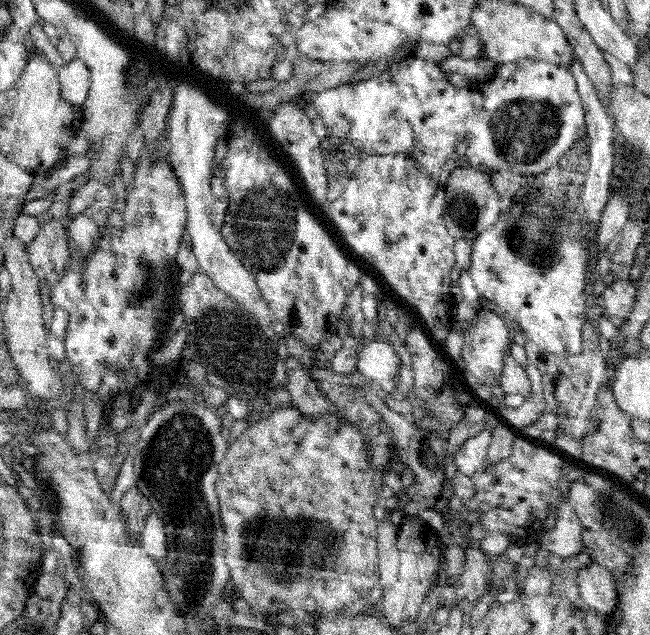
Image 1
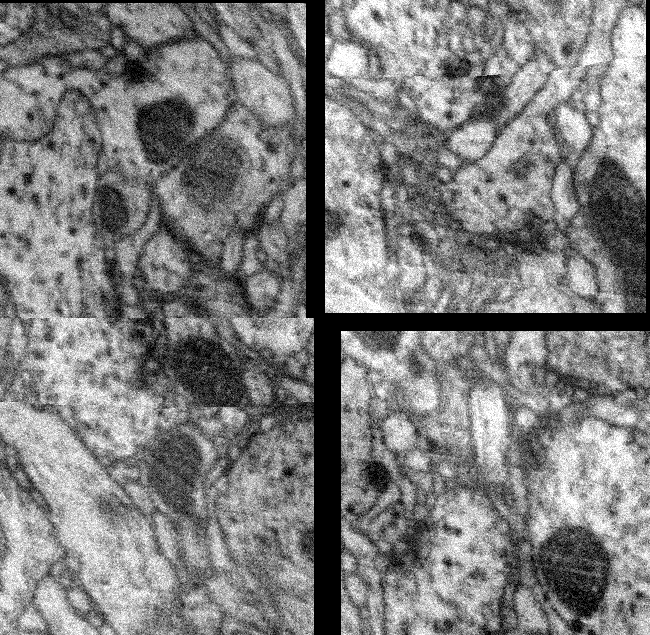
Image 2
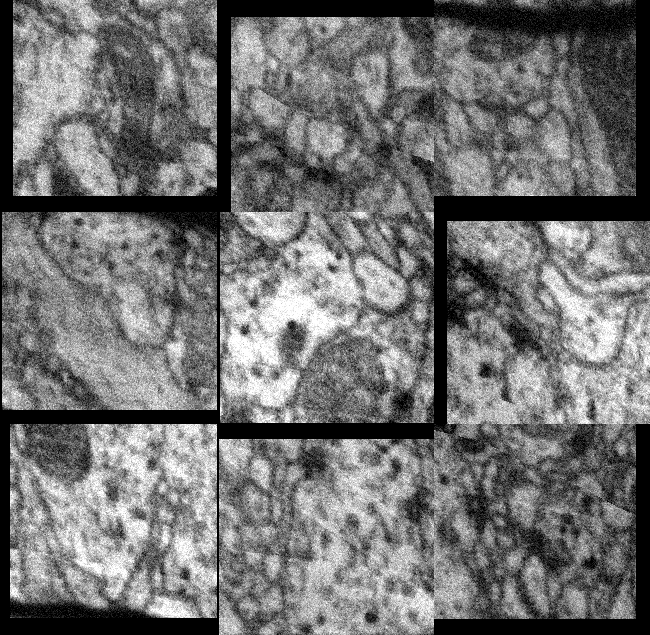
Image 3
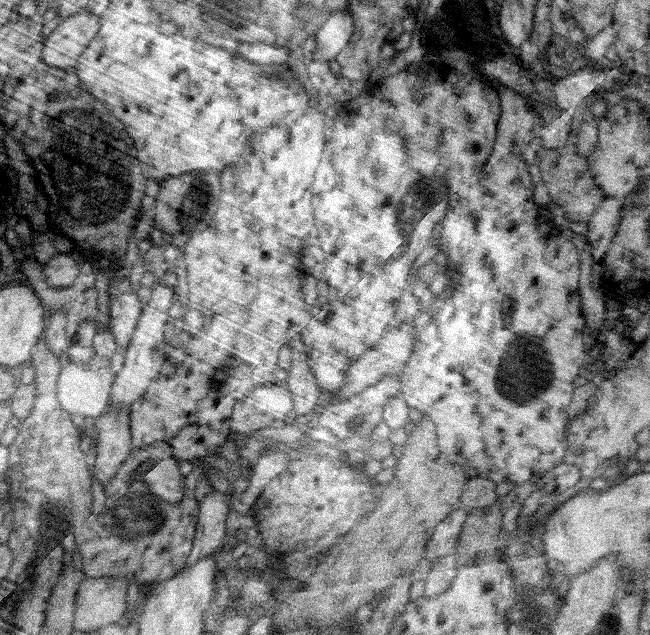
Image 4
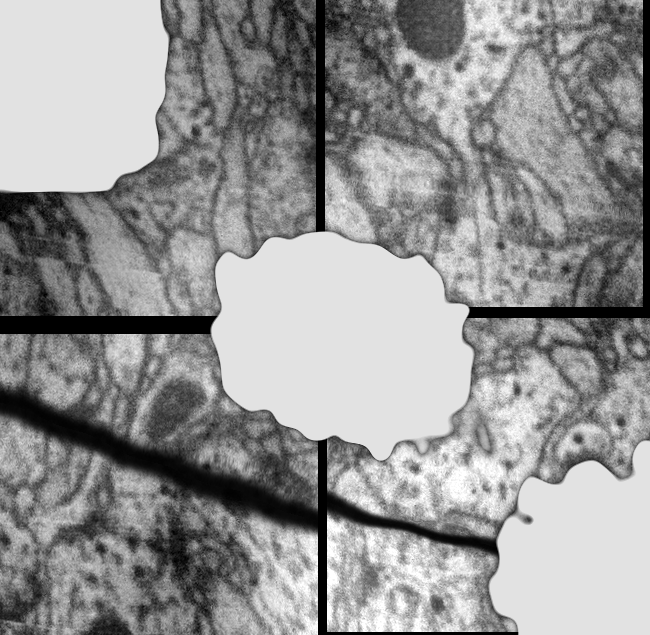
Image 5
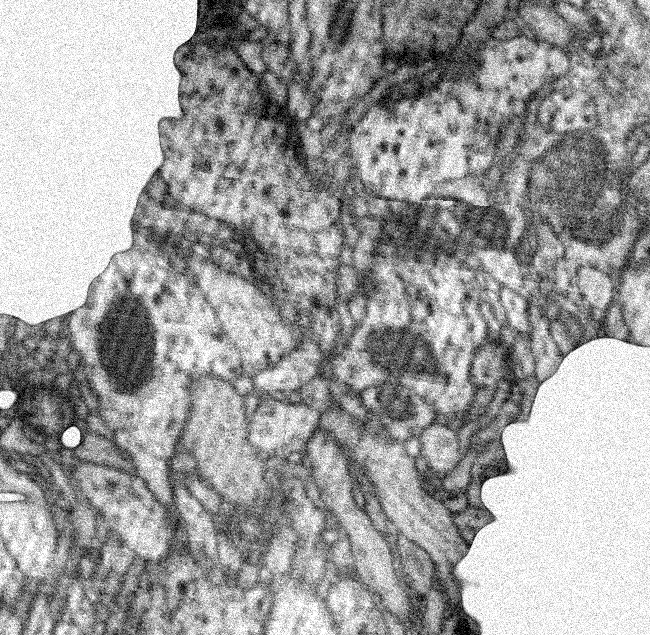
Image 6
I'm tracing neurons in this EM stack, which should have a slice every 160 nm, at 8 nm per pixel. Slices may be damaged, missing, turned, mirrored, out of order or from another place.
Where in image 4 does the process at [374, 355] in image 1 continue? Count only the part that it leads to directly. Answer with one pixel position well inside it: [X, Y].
[264, 404]

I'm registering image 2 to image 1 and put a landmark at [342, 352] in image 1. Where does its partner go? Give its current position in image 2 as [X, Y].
[302, 367]

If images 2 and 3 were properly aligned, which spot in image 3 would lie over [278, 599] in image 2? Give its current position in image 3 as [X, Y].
[75, 363]

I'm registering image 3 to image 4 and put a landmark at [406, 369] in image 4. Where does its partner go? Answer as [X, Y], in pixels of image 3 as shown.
[35, 576]

